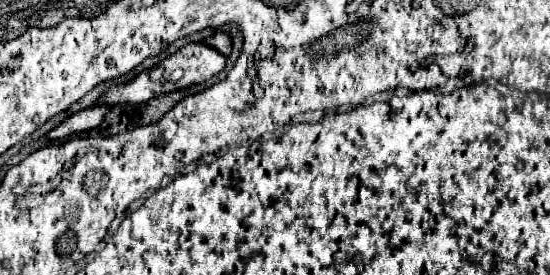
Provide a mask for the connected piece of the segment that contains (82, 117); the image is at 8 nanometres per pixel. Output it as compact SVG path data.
M91 106L87 110L81 110L73 116L69 116L67 120L63 120L51 134L49 138L65 138L69 134L77 134L83 130L91 130L97 128L97 124L101 124L103 116L109 112L109 108L105 106Z

